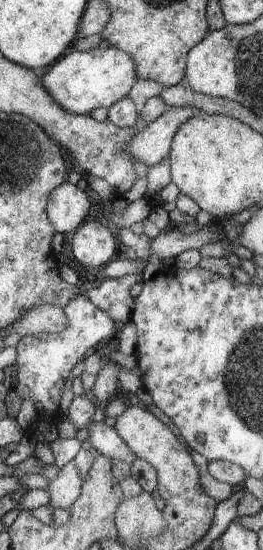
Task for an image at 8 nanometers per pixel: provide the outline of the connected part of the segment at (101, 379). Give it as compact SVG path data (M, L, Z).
M104 359L103 365L96 375L96 381L90 394L98 405L97 411L92 417L93 422L103 422L106 419L103 410L107 402L115 395L115 391L117 391L121 370L122 367L117 362Z

